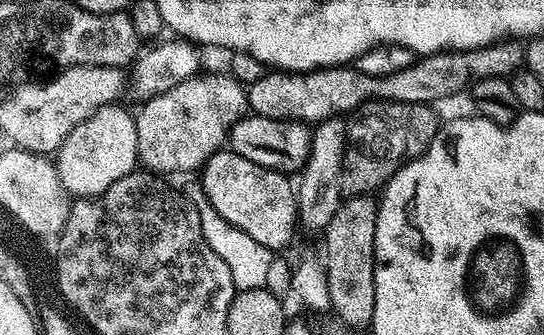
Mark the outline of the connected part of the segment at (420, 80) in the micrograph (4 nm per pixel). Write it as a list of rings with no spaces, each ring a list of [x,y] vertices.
[[[517,38],[494,40],[483,48],[466,48],[451,52],[431,52],[414,59],[413,63],[403,66],[403,70],[395,70],[386,76],[365,76],[353,66],[334,66],[331,68],[315,68],[311,72],[286,72],[284,70],[269,70],[259,82],[248,85],[250,109],[263,118],[276,120],[292,120],[306,126],[316,126],[324,120],[333,117],[344,117],[361,107],[367,100],[390,100],[404,104],[428,104],[433,100],[445,100],[456,92],[468,89],[477,80],[492,76],[513,75],[518,68],[526,63],[526,45]]]

